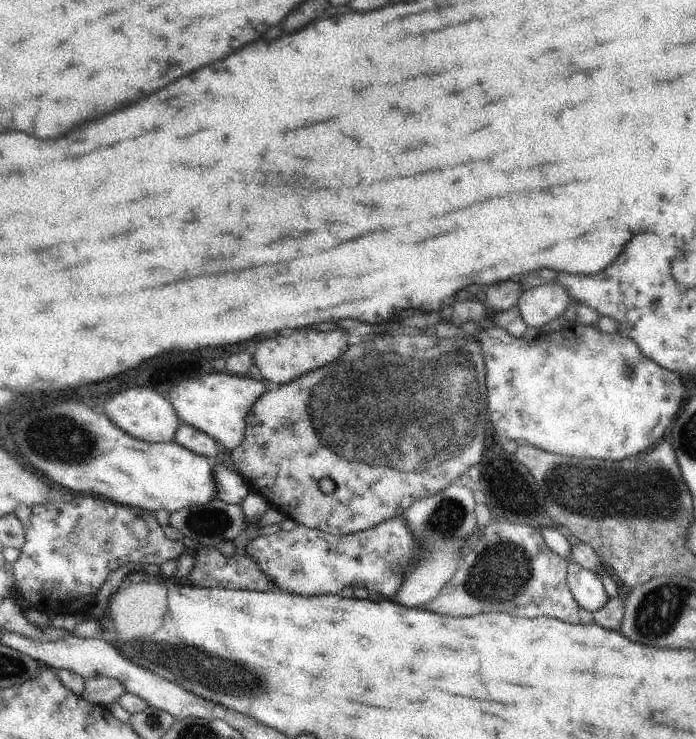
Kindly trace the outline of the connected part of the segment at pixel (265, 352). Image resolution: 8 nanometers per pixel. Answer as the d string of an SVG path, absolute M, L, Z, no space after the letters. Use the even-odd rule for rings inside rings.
M336 328L334 332L314 332L314 330L296 330L290 338L274 338L260 342L254 356L254 374L261 380L270 380L276 384L288 384L332 360L338 360L348 350L348 332Z

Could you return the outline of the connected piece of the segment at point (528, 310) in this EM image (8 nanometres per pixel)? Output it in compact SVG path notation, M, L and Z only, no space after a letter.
M552 282L524 291L516 307L528 326L540 329L544 324L562 316L569 305L575 305L575 302L569 297L567 289Z

